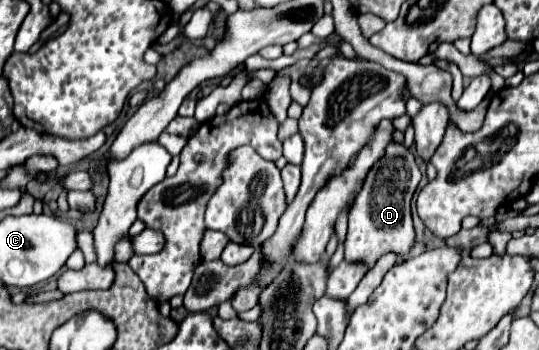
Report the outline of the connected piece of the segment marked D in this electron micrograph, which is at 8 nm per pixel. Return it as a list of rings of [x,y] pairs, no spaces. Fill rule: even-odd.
[[[390,141],[386,147],[386,153],[382,159],[410,159],[410,179],[408,173],[402,177],[400,173],[394,173],[388,177],[388,169],[384,169],[384,161],[378,161],[364,179],[364,185],[354,201],[354,207],[350,211],[348,221],[348,235],[346,235],[346,259],[348,261],[364,261],[372,267],[376,259],[384,251],[396,251],[396,255],[406,255],[414,245],[414,227],[410,217],[410,201],[412,195],[420,183],[420,169],[416,165],[414,155],[406,149],[404,143]]]

